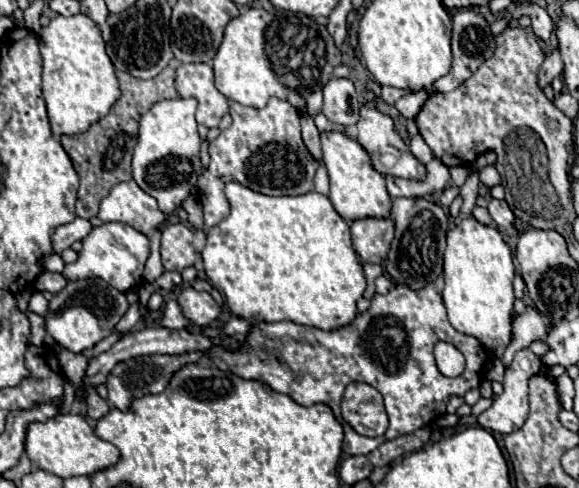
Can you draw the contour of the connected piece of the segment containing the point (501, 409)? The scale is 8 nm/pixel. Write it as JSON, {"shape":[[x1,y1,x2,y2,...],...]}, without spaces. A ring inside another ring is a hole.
{"shape":[[519,350,513,358,513,362,505,368,505,376,503,376,503,394,493,398,493,404,477,418,479,424,483,428,491,428,491,432,501,432,501,434,509,434,513,430,517,430,527,414,529,414,529,386,527,380,535,374,539,374,543,370,543,362,539,356,535,356,531,350]]}

